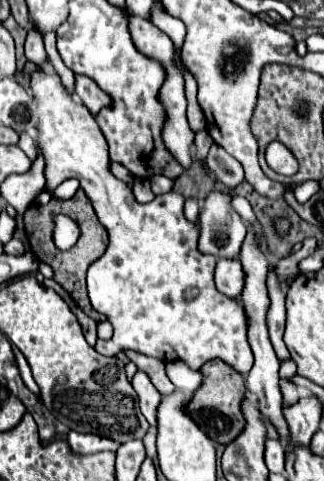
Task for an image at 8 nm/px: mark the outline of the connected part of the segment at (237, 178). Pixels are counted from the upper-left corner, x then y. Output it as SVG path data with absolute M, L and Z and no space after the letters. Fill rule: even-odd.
M220 145L210 147L206 163L228 189L234 189L234 185L238 185L244 179L242 165L232 155L228 155Z

